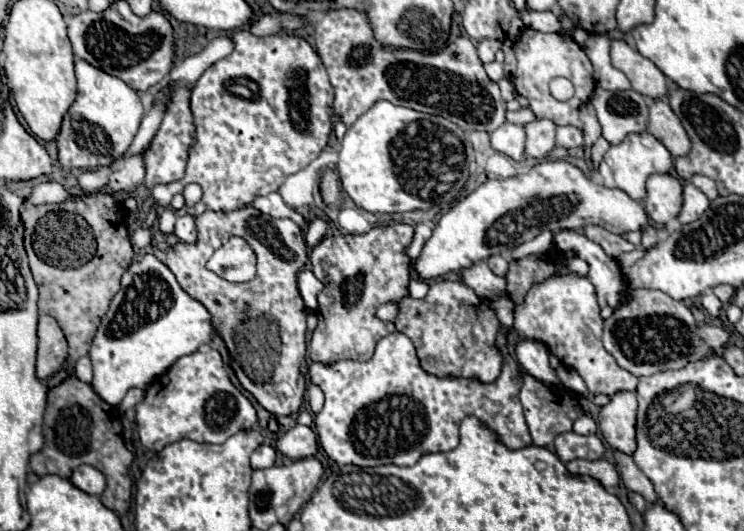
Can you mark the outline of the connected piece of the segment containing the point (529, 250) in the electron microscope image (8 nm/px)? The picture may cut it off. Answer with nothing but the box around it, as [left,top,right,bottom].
[510,230,552,260]

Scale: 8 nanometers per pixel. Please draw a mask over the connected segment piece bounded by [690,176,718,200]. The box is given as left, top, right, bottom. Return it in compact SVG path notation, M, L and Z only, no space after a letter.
M692 176L692 180L690 180L694 186L698 186L710 200L714 200L714 198L718 198L718 192L716 192L716 184L714 184L714 180L710 180L710 178L706 178L706 176Z

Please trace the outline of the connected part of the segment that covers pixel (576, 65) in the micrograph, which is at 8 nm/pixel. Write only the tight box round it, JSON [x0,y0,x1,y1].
[510,28,596,126]

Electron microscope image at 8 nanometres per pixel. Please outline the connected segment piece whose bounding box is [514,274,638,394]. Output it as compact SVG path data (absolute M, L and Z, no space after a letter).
M576 274L552 276L544 284L534 286L524 304L514 308L514 330L526 338L546 344L550 354L582 376L592 394L634 392L638 386L638 378L626 374L626 370L614 362L600 342L602 318L596 304L596 290L588 278L580 278Z

